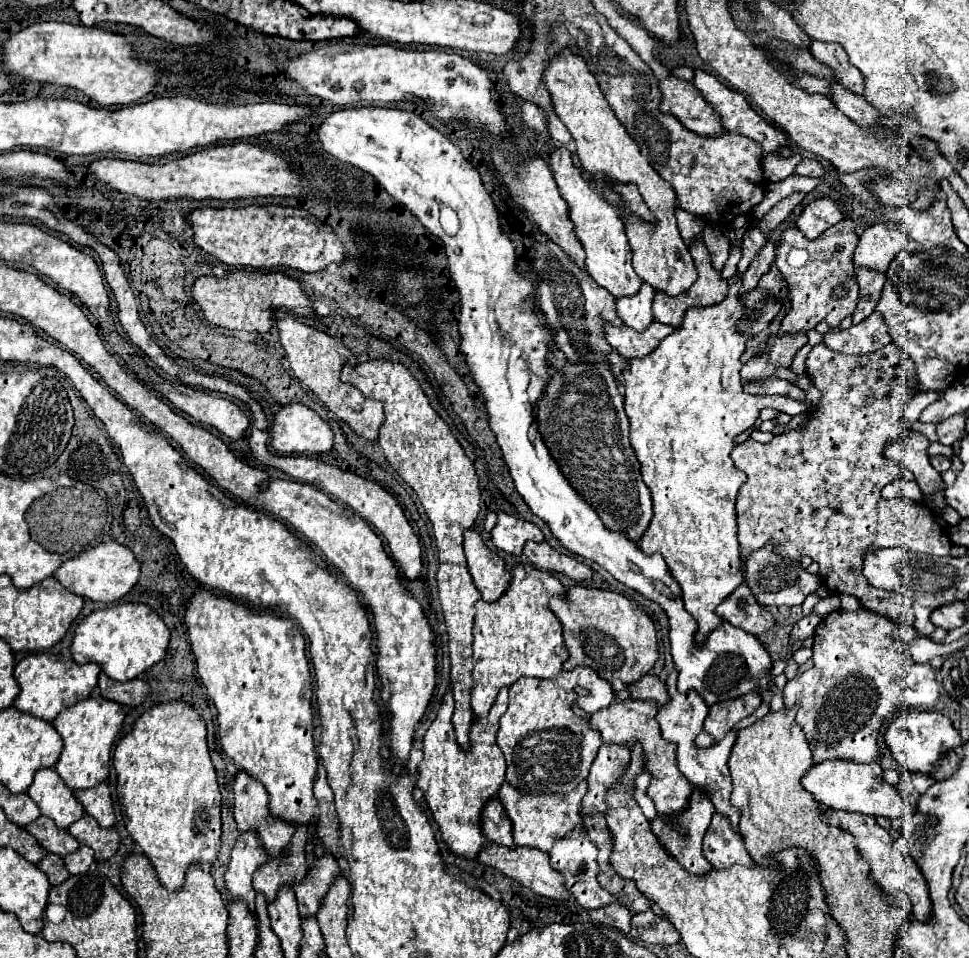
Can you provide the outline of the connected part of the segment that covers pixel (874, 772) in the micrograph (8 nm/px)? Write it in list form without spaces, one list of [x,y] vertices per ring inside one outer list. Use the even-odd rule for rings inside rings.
[[[830,759],[826,763],[816,763],[802,777],[802,787],[808,789],[808,793],[828,809],[842,809],[872,817],[895,819],[901,817],[908,807],[895,787],[882,779],[882,767],[876,761],[854,763],[850,759]]]

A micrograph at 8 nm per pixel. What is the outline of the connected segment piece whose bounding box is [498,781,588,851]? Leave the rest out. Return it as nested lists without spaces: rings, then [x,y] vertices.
[[[582,781],[572,793],[568,795],[524,795],[518,789],[510,787],[508,783],[502,785],[498,799],[502,801],[514,829],[514,843],[520,847],[532,847],[540,851],[550,851],[554,839],[568,837],[576,827],[582,825],[580,819],[580,801],[586,795],[588,783]]]

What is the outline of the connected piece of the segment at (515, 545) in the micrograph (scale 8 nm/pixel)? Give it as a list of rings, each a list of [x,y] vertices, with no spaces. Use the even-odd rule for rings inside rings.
[[[498,513],[498,523],[490,535],[496,549],[514,557],[522,555],[522,547],[526,541],[544,541],[544,535],[536,525],[506,513]]]

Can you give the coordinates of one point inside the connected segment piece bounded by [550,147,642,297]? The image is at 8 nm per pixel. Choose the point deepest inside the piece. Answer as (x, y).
(608, 257)

